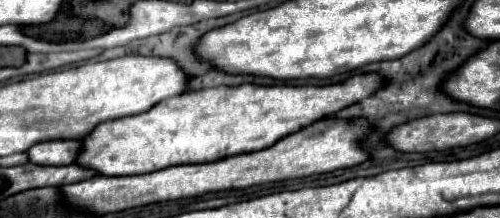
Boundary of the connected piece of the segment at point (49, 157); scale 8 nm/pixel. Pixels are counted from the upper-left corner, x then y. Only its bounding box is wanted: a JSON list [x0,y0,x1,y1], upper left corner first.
[27,140,81,166]

